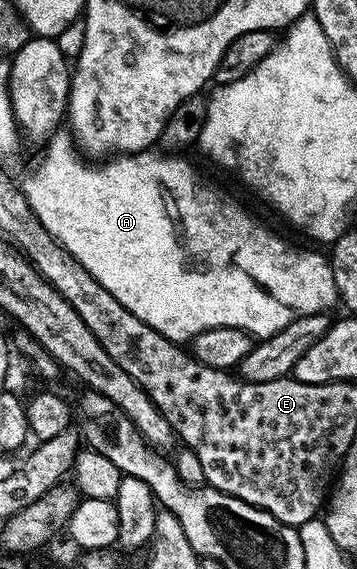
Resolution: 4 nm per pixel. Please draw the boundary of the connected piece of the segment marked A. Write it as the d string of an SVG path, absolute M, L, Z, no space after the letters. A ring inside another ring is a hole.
M67 130L56 131L45 147L39 165L21 180L33 214L47 233L69 250L125 310L165 338L190 342L198 332L210 329L207 324L212 328L240 328L252 338L266 338L276 336L297 318L327 312L337 304L339 291L326 255L298 248L270 232L233 197L199 180L194 166L183 160L187 158L182 155L148 150L119 154L110 162L88 162L79 151L75 137ZM163 220L171 220L167 232L191 236L191 252L179 248L183 240L175 240L175 248L163 248ZM219 224L223 224L223 240L239 240L239 244L235 244L235 256L231 256L231 244L223 244L223 256L219 256ZM195 232L199 232L199 248L195 248Z

